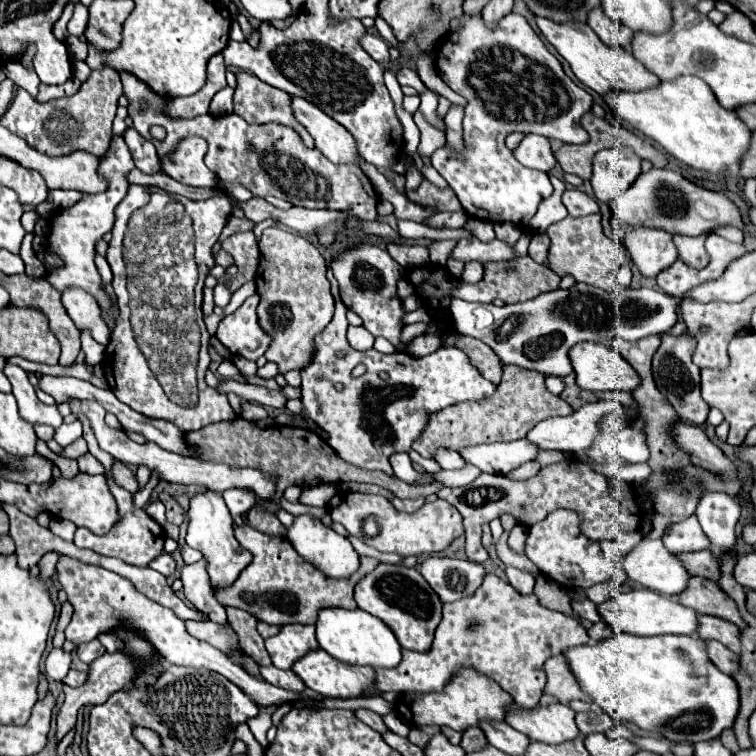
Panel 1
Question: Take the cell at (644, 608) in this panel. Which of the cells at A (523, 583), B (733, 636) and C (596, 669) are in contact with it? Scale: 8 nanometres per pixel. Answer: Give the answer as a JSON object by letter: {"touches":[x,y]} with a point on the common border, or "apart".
{"A":"apart","B":{"touches":[696,624]},"C":{"touches":[653,635]}}

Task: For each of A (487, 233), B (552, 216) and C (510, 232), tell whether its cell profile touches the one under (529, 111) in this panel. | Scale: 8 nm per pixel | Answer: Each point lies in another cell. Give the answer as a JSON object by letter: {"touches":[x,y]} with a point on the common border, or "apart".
{"A":{"touches":[482,219]},"B":{"touches":[541,202]},"C":{"touches":[510,222]}}

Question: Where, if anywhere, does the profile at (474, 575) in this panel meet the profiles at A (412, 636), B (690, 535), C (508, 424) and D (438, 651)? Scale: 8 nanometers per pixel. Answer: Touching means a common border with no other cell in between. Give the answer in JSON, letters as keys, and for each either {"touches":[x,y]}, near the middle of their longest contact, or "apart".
{"A":{"touches":[429,585]},"B":"apart","C":"apart","D":{"touches":[471,595]}}

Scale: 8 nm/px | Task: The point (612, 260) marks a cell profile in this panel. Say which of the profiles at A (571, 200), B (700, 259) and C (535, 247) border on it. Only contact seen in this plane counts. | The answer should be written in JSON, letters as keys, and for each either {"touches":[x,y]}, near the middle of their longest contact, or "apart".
{"A":{"touches":[583,215]},"B":"apart","C":{"touches":[548,246]}}

